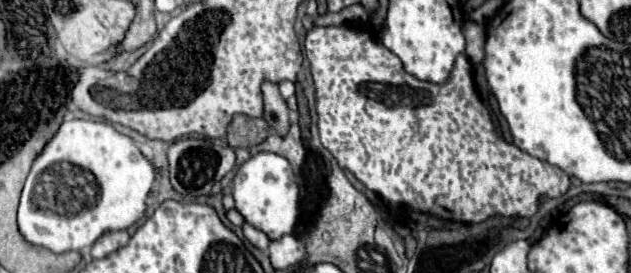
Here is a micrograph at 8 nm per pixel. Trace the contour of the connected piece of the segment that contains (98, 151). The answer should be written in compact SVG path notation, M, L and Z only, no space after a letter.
M63 121L57 135L45 143L45 151L41 151L41 155L37 155L33 161L33 167L25 179L17 211L17 225L23 239L31 245L45 247L53 253L79 251L83 247L91 247L105 231L127 229L141 219L147 209L153 183L155 169L151 161L133 145L129 137L117 133L111 125L101 121Z

